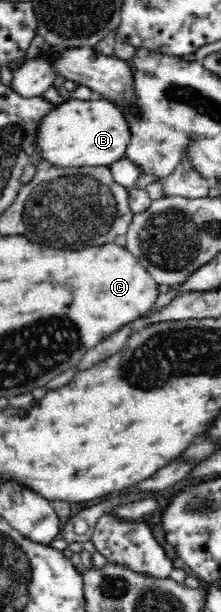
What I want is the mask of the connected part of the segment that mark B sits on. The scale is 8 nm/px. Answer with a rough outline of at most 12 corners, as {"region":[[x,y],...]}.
{"region":[[101,96],[67,99],[42,117],[36,142],[58,167],[126,155],[124,112]]}

